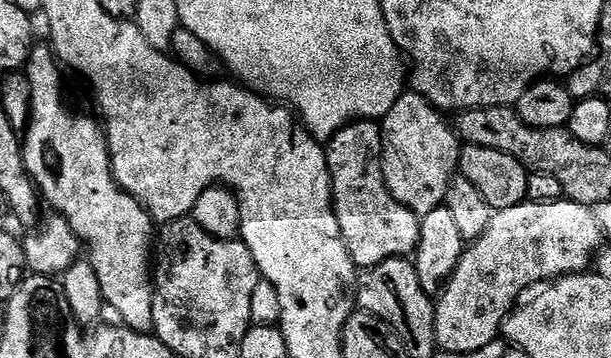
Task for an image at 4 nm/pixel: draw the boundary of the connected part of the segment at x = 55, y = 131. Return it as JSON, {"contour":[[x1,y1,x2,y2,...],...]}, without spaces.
{"contour":[[35,46,30,61,24,68,25,77,31,83,31,111,29,126,24,131,22,156,28,173,38,186,41,198,51,203,53,210,66,218,74,234,83,244,90,246,88,262,100,277,100,289,107,308,119,315,121,322,131,331,150,333,154,330,152,305,154,289,148,274,146,258,152,255,152,240,156,235,156,224,150,212,136,197,132,197,114,180,114,169,110,166,110,146,106,140,103,124,97,118,77,115,66,104,62,96,62,71,59,60,49,46]]}

